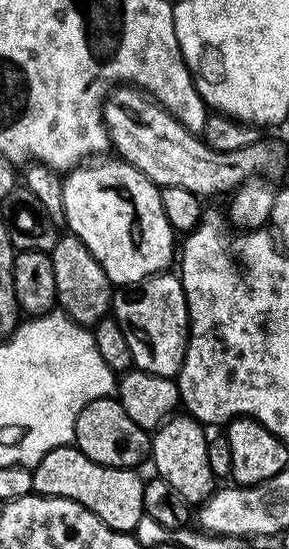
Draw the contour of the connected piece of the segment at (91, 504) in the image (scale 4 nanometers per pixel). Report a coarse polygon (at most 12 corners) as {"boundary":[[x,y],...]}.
{"boundary":[[71,444],[31,466],[33,494],[61,497],[115,533],[145,520],[145,478]]}

